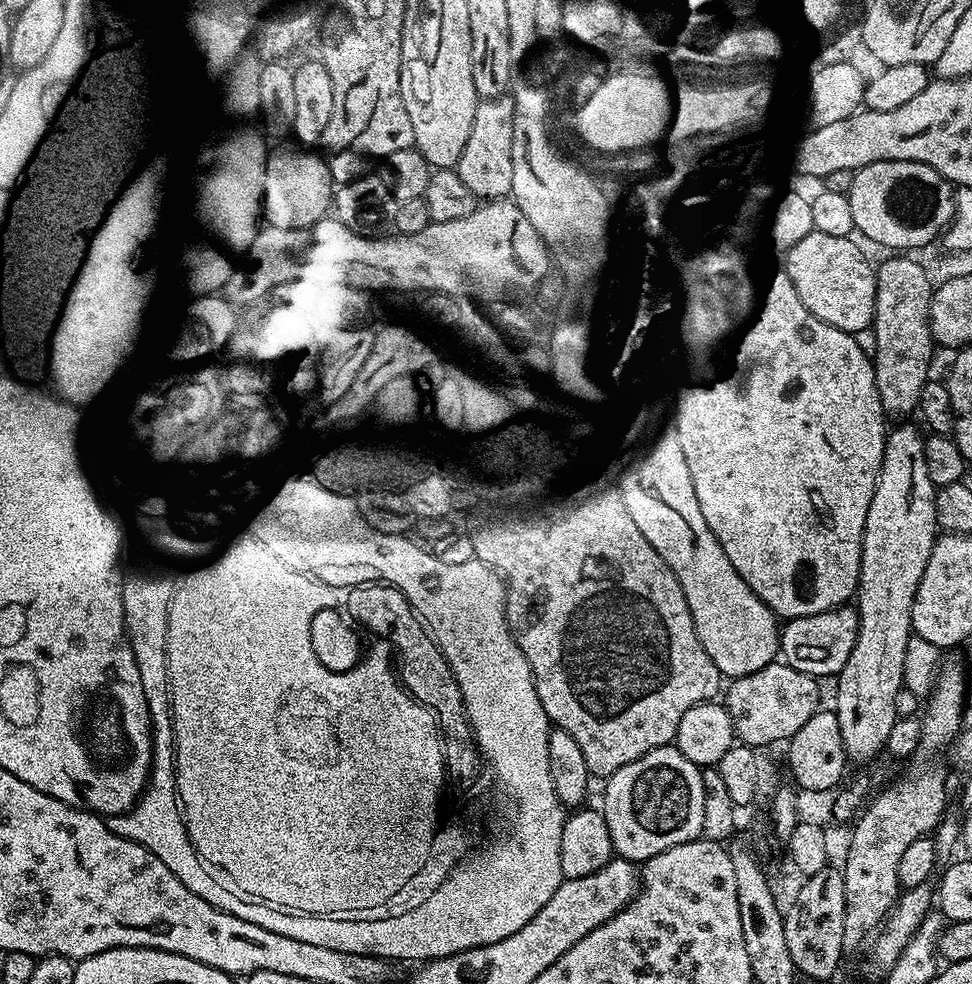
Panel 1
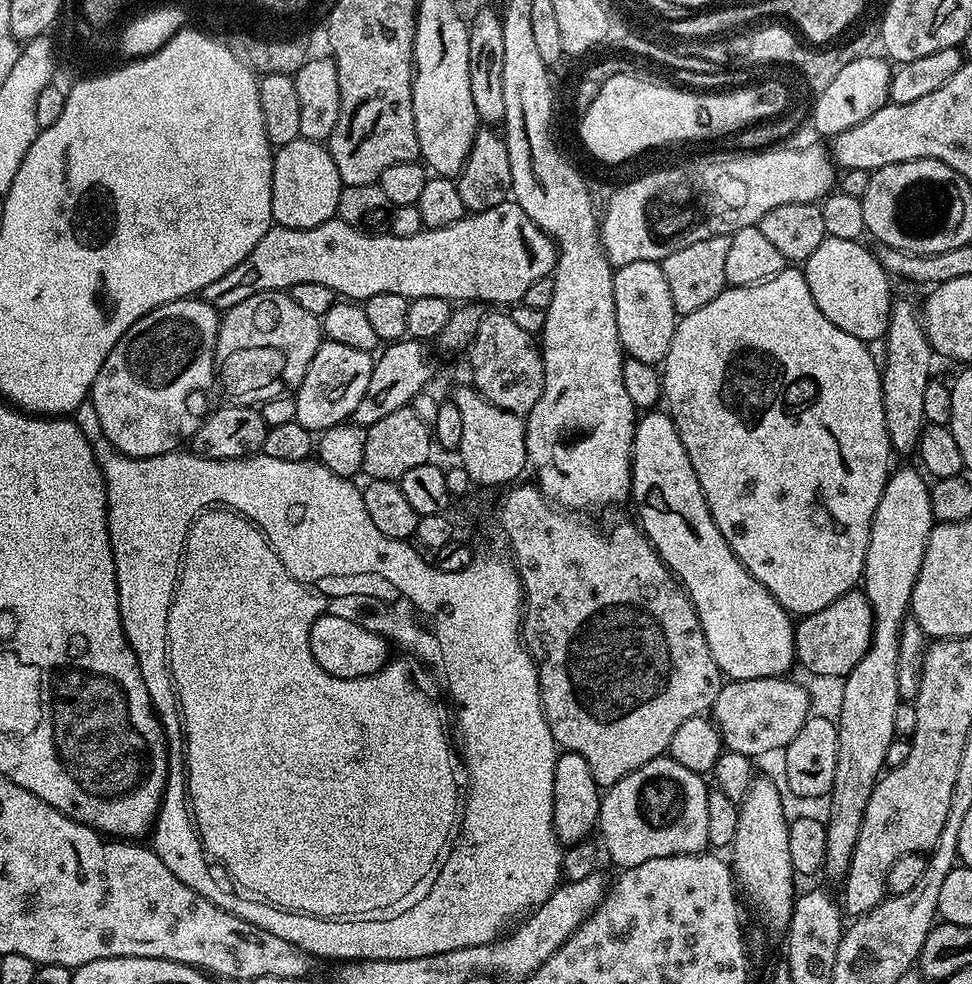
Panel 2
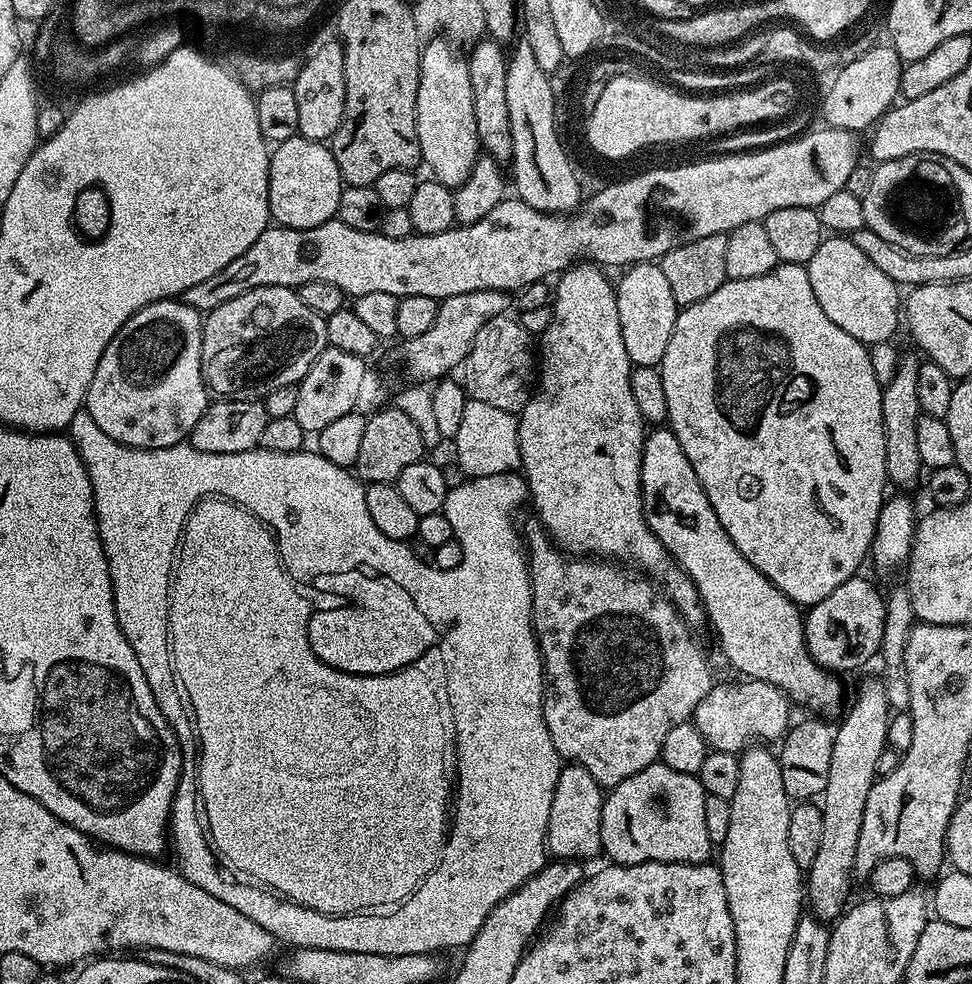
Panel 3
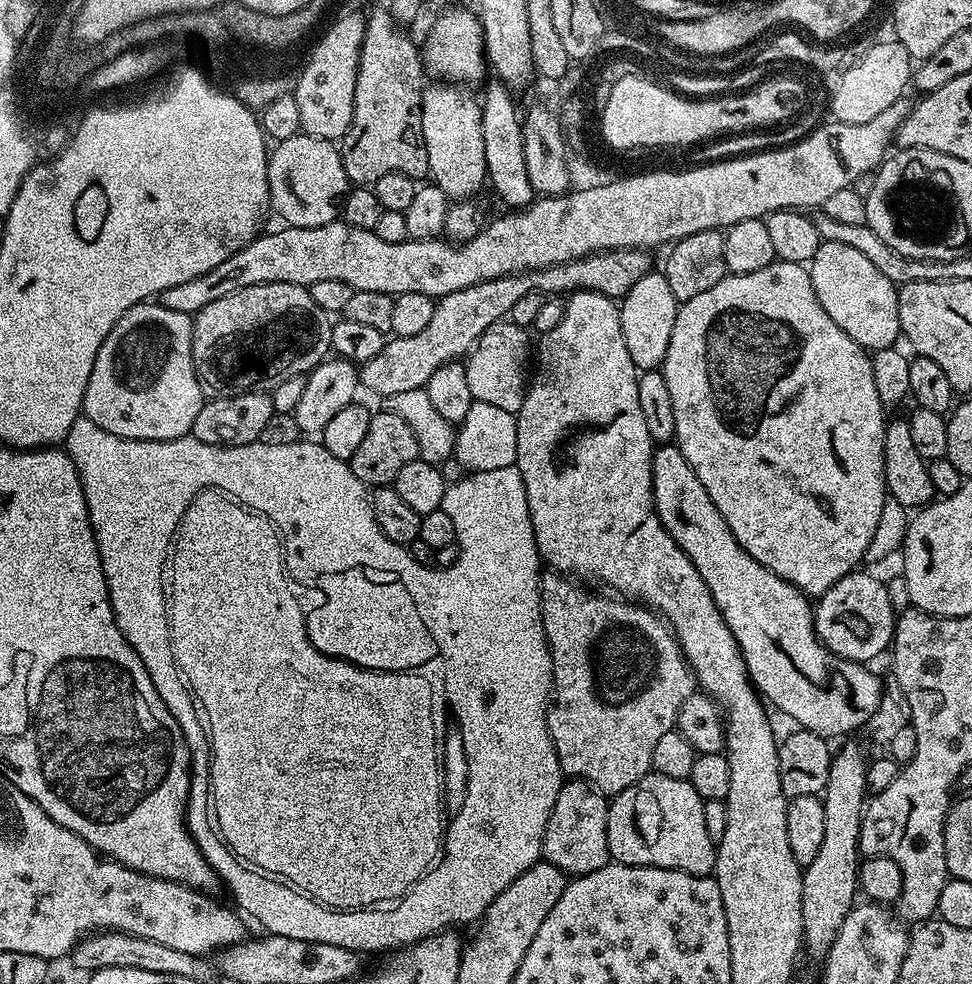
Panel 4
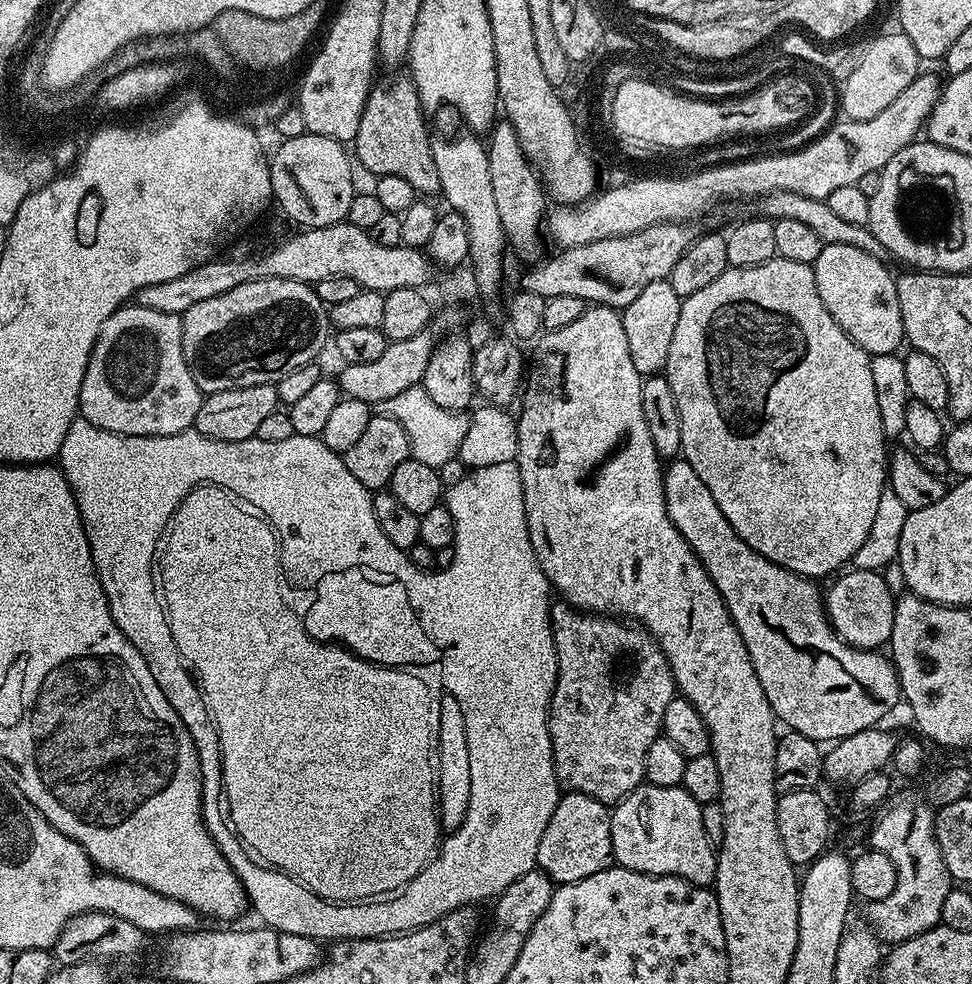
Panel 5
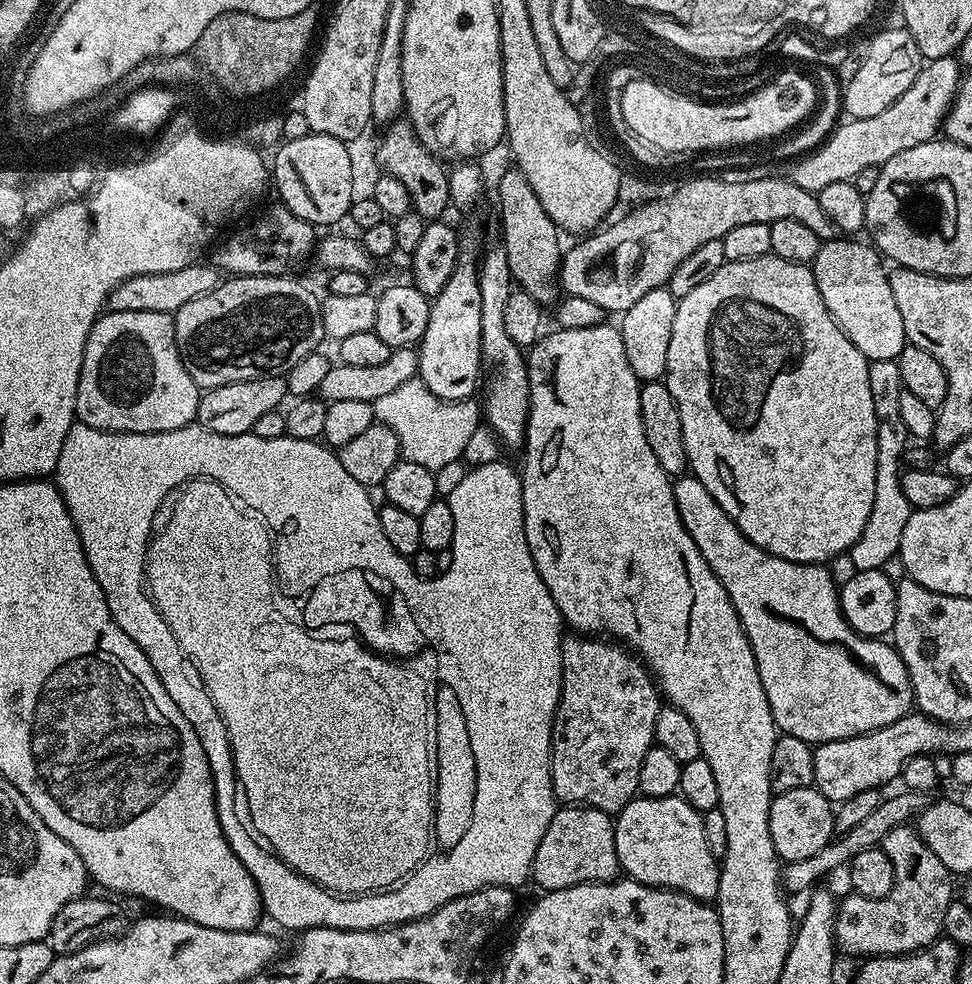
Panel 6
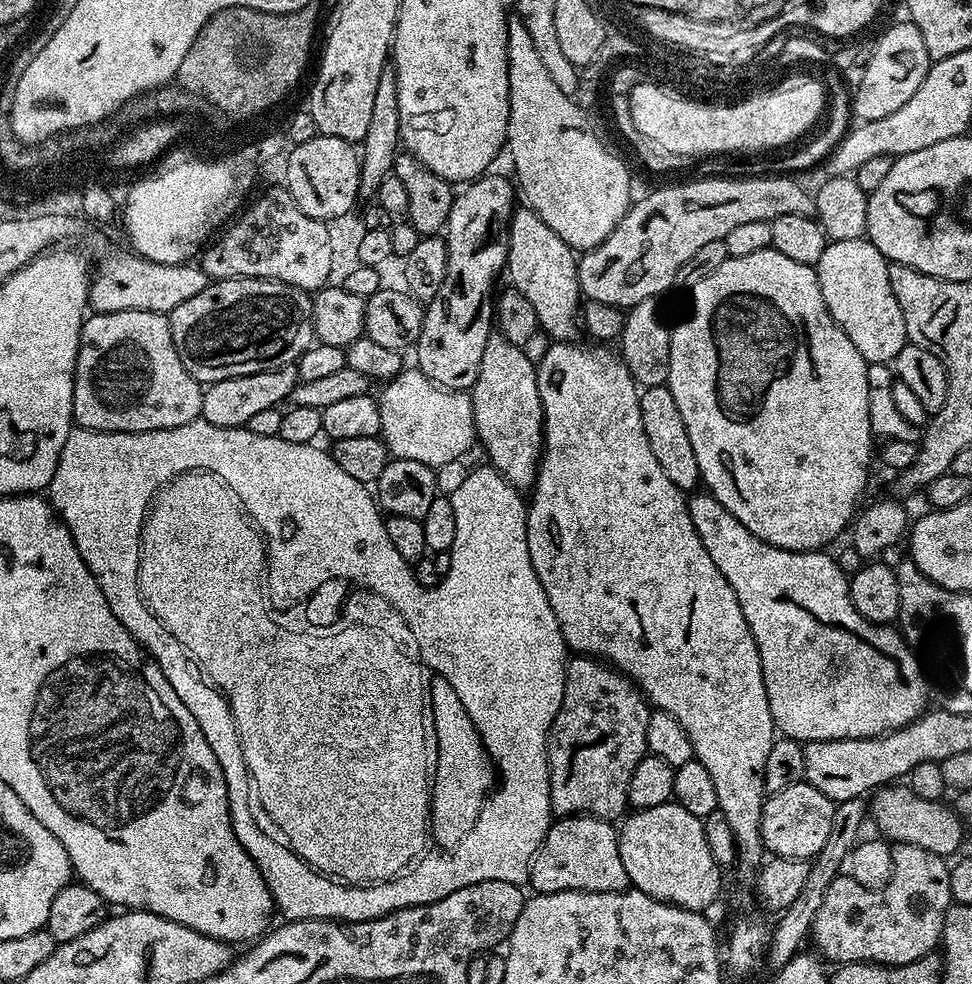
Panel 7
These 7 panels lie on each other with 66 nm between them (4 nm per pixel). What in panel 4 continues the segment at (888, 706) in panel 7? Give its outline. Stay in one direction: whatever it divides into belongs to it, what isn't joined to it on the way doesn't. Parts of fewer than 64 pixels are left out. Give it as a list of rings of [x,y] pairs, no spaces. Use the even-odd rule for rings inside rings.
[[[661,443],[652,453],[652,497],[654,498],[654,506],[656,507],[658,518],[662,522],[662,526],[668,531],[670,538],[674,538],[674,542],[678,542],[678,546],[686,554],[686,558],[690,558],[690,562],[694,562],[694,570],[698,570],[698,574],[702,574],[702,582],[706,582],[706,586],[710,586],[710,594],[714,598],[714,602],[718,606],[718,610],[722,614],[726,626],[730,626],[730,634],[736,639],[736,645],[739,646],[742,658],[748,667],[748,676],[752,679],[761,697],[773,709],[776,707],[778,711],[785,712],[796,723],[793,725],[799,726],[805,732],[813,732],[825,738],[844,736],[847,732],[852,732],[855,728],[862,727],[879,710],[880,700],[882,704],[882,680],[880,684],[879,678],[868,669],[871,667],[867,663],[859,664],[853,660],[842,658],[836,655],[836,653],[831,652],[820,641],[820,637],[816,635],[814,608],[810,603],[809,597],[805,596],[800,589],[794,587],[790,582],[778,578],[778,574],[766,570],[766,566],[762,566],[762,562],[754,562],[754,558],[750,558],[750,554],[746,554],[746,550],[734,538],[730,526],[726,526],[726,518],[722,518],[722,514],[718,514],[718,506],[714,506],[714,502],[710,502],[710,494],[706,494],[706,486],[702,486],[702,482],[698,482],[698,474],[694,474],[690,462],[686,462],[686,458],[680,453],[675,443]]]

